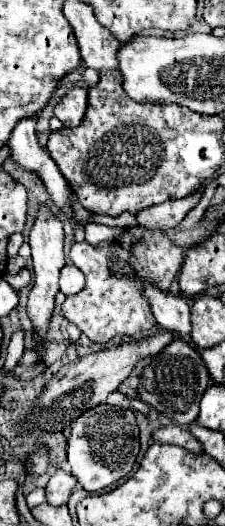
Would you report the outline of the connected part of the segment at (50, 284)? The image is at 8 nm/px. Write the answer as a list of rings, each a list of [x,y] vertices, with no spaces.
[[[40,204],[40,208],[38,208],[38,216],[36,216],[34,226],[30,230],[30,240],[28,242],[30,242],[30,248],[32,248],[32,260],[34,260],[34,286],[32,286],[32,292],[28,296],[28,316],[34,324],[36,342],[42,342],[42,334],[46,334],[50,318],[52,318],[54,296],[58,294],[58,274],[64,266],[62,222],[44,204]]]

